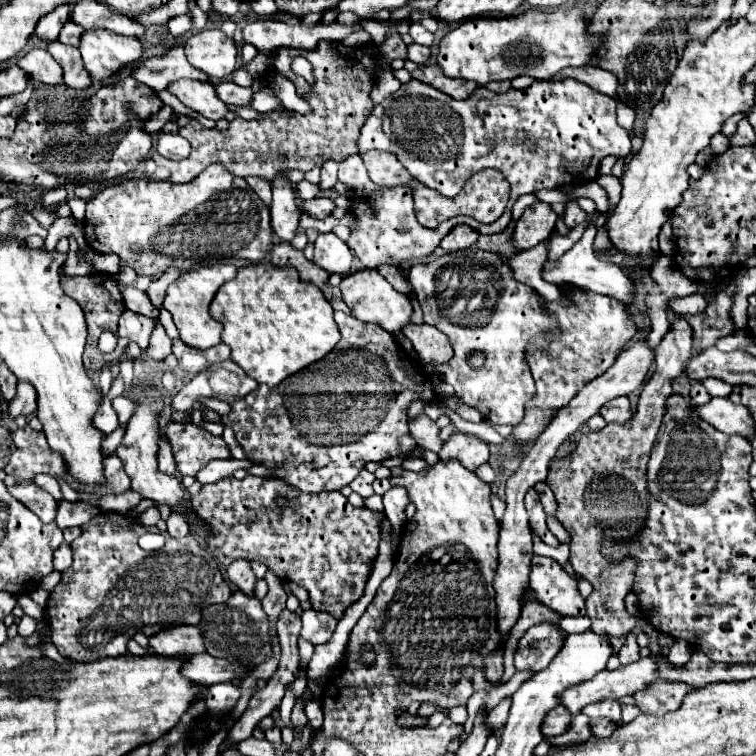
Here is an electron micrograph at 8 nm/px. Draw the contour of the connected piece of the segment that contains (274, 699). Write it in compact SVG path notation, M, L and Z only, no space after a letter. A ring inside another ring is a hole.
M278 665L277 672L267 680L267 686L257 690L253 700L249 700L249 708L231 728L229 738L233 742L241 742L241 740L249 738L253 734L253 728L259 724L259 720L269 716L273 710L277 710L277 706L281 704L281 698L285 696L285 684L291 680L295 680L295 672L283 670Z

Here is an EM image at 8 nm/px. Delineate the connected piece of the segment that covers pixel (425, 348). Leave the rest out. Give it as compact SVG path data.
M405 324L403 334L425 364L427 362L443 364L453 358L453 346L451 346L449 338L445 338L445 334L439 332L437 328L431 328L427 324L423 324L423 326Z

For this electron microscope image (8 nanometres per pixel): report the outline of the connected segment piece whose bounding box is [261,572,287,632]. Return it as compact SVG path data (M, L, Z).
M273 572L265 574L265 582L269 584L269 592L261 600L261 604L263 604L263 610L265 610L267 618L269 618L269 630L275 632L275 622L277 622L277 616L285 610L287 596L285 596L285 592L281 588L281 580Z

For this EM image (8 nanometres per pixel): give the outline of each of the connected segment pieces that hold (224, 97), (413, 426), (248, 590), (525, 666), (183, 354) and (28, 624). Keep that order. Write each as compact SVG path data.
M257 80L251 88L243 88L243 86L237 86L233 82L219 82L215 84L215 94L221 102L225 104L237 104L237 106L249 106L251 104L251 96L253 92L261 90L263 84Z
M427 414L409 418L409 434L413 434L413 440L417 442L417 446L421 446L425 450L439 452L443 446L441 438L439 438L439 428Z
M235 560L229 568L227 568L227 578L239 588L243 590L243 594L249 594L249 596L255 596L255 574L251 570L251 564L247 560Z
M551 624L531 626L517 644L513 660L515 670L543 670L557 656L557 650L561 650L561 636L563 632Z
M179 340L173 342L173 354L177 356L179 360L179 368L189 372L189 374L199 374L201 370L217 364L217 362L223 362L229 358L231 350L227 344L217 344L209 350L193 350L193 348L187 348L183 346Z
M23 616L21 622L17 624L17 632L19 632L19 636L27 638L27 636L31 636L35 632L35 626L37 626L37 622L31 616Z

